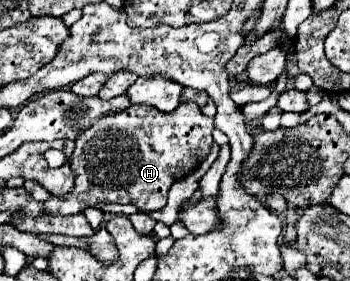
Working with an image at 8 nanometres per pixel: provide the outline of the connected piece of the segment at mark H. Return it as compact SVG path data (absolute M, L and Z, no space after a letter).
M194 102L180 104L168 114L148 104L134 104L120 114L108 114L100 118L90 130L80 134L80 138L76 140L76 150L70 158L70 168L76 176L74 188L64 198L50 198L46 202L46 210L48 214L80 214L86 208L108 202L134 204L142 212L160 210L166 204L166 194L170 186L176 180L192 174L208 156L212 144L212 130L214 118L204 116Z

